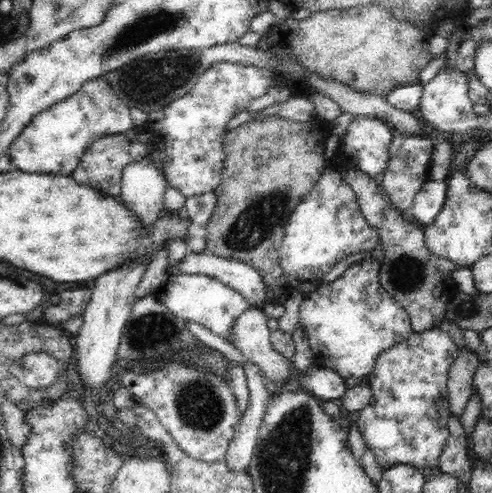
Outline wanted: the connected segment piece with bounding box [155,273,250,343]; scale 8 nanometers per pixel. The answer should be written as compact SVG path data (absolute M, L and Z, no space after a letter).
M176 273L166 277L155 294L158 301L166 306L178 318L199 323L212 333L229 340L231 329L236 319L250 309L247 301L235 289L229 288L222 281L204 273Z

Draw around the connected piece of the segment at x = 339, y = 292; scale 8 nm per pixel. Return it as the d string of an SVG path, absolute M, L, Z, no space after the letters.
M372 256L364 262L350 265L348 270L334 282L324 284L308 296L304 296L300 304L299 321L304 326L317 367L333 370L341 377L368 378L374 370L377 359L389 348L408 339L413 332L408 312L392 299L390 293L381 288L379 256Z

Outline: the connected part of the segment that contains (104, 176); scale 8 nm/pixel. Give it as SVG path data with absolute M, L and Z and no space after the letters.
M126 131L119 135L99 138L88 147L79 166L70 172L70 176L75 177L80 184L91 185L92 188L97 188L108 196L119 197L121 195L121 173L124 165L150 153L150 149L140 143L134 135L133 131Z

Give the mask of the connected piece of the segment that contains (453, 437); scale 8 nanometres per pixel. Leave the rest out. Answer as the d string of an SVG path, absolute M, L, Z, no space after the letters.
M449 414L447 427L449 437L447 438L444 450L438 461L438 468L442 473L460 476L466 470L470 470L468 461L468 441L466 441L466 432L456 415Z

